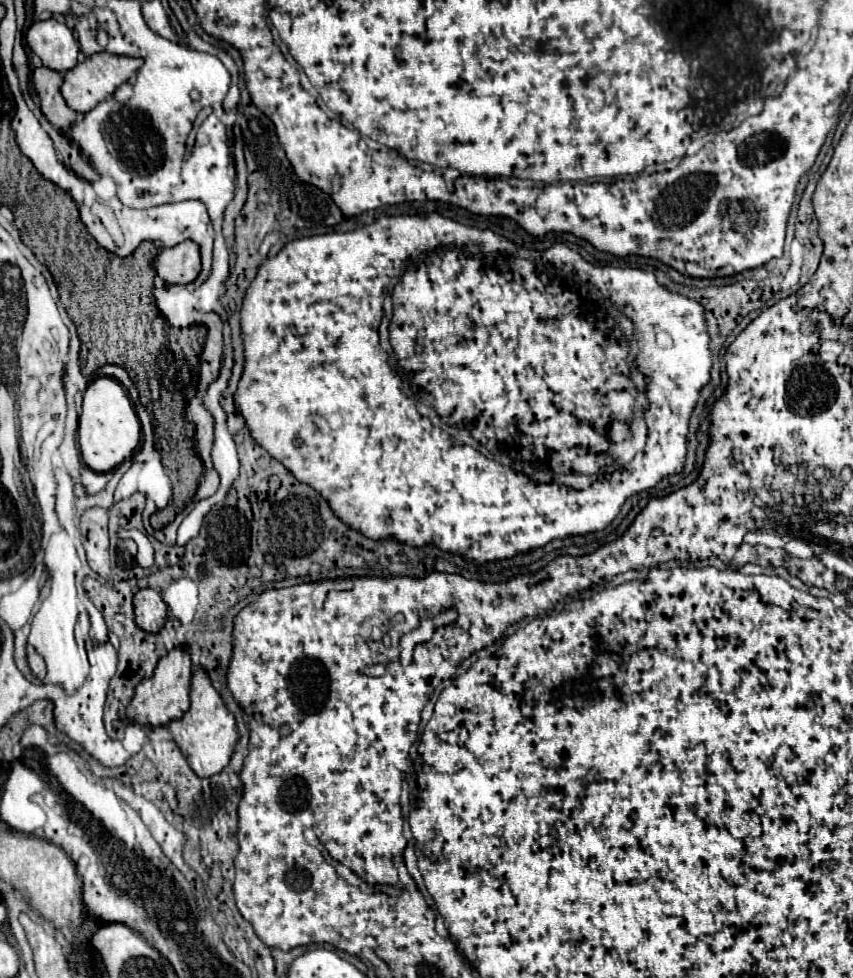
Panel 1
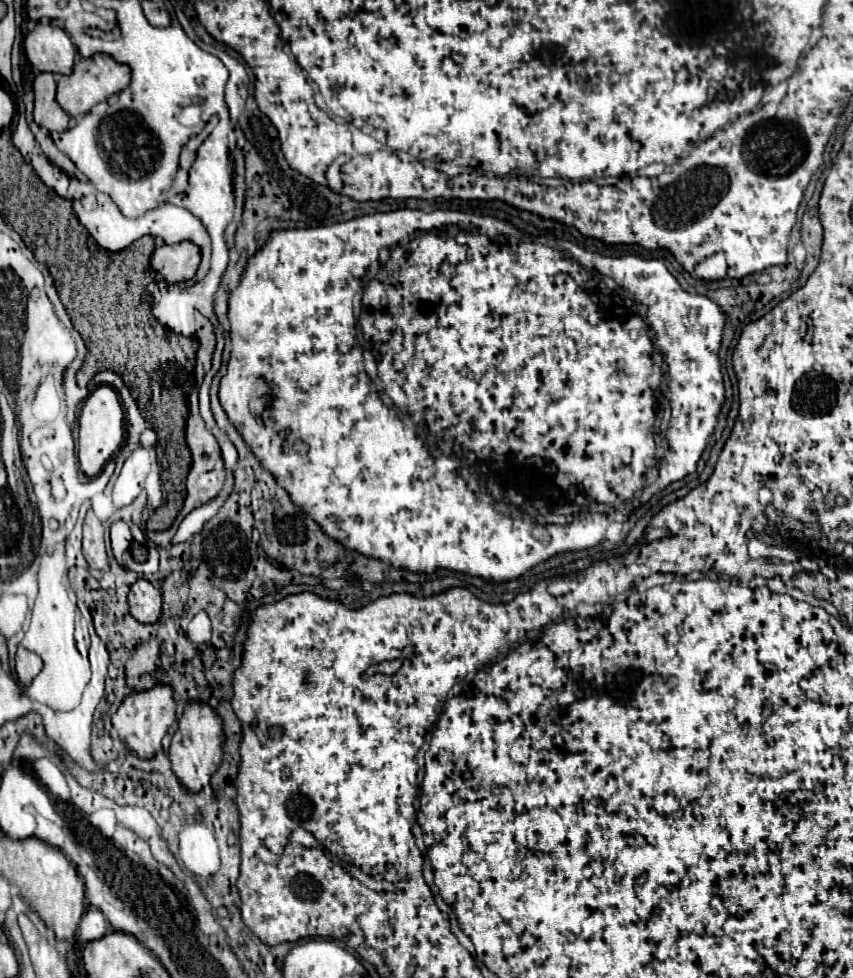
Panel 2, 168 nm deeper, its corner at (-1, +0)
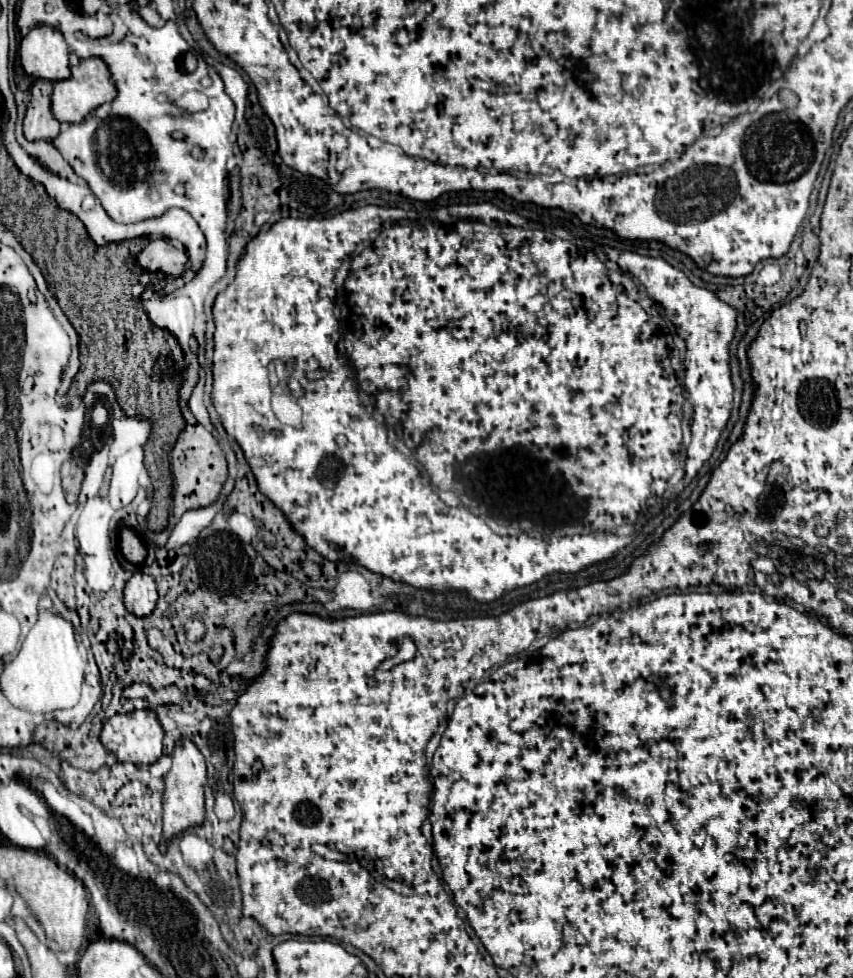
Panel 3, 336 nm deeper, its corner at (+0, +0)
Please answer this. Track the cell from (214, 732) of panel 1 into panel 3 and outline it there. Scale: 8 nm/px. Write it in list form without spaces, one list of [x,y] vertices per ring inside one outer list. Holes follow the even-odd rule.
[[[181,737],[175,743],[173,749],[173,765],[169,769],[169,773],[165,775],[165,795],[163,795],[163,841],[161,841],[161,849],[165,849],[167,841],[171,837],[175,837],[177,833],[181,833],[183,829],[191,827],[191,825],[199,825],[203,823],[205,817],[205,807],[203,807],[203,787],[207,783],[207,767],[205,767],[205,757],[199,751],[199,747]]]

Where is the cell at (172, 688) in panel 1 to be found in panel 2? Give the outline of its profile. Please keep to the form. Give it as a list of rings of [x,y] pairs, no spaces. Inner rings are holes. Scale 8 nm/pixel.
[[[156,685],[150,691],[140,691],[124,699],[120,709],[112,715],[110,736],[124,741],[128,749],[136,753],[140,759],[150,759],[156,755],[156,751],[162,749],[162,739],[174,721],[176,721],[176,703],[172,699],[172,689],[168,685]]]

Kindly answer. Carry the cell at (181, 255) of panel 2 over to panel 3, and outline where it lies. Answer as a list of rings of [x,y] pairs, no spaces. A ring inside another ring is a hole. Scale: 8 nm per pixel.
[[[153,239],[137,257],[145,271],[161,271],[179,277],[189,269],[189,257],[183,249],[175,249],[165,239]]]

